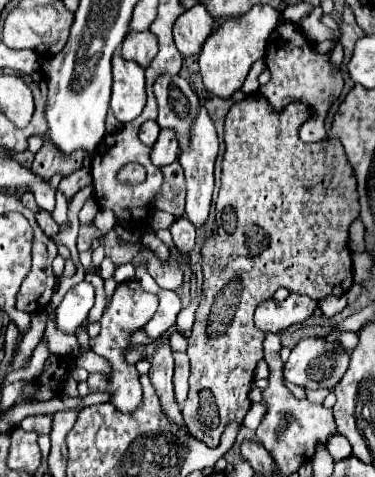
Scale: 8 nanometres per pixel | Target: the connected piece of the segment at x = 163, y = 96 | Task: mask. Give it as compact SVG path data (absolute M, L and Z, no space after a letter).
M179 75L159 77L153 85L153 91L159 105L157 125L161 129L173 129L177 133L179 149L185 151L191 141L191 127L199 115L199 97Z

